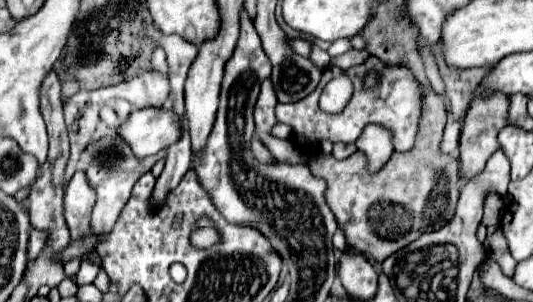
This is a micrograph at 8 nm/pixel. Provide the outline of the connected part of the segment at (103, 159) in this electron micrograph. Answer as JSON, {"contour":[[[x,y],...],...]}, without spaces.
{"contour":[[[102,137],[94,143],[94,157],[92,157],[92,161],[86,169],[86,179],[88,179],[90,187],[96,191],[96,205],[92,209],[92,221],[94,223],[92,223],[92,229],[90,229],[94,243],[98,243],[102,235],[112,231],[122,207],[126,205],[126,201],[130,197],[130,191],[132,191],[134,183],[138,181],[140,175],[150,171],[152,165],[160,157],[164,157],[164,153],[156,153],[156,155],[140,159],[134,153],[130,153],[130,147],[120,139],[108,139],[106,141],[106,137]]]}

